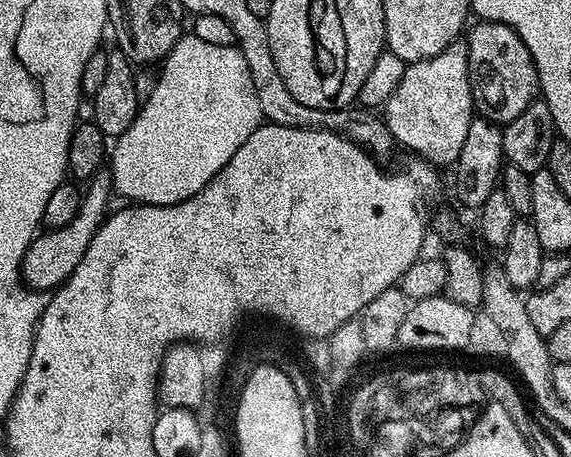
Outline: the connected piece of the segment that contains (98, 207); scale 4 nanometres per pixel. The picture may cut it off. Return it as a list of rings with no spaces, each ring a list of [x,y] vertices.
[[[109,176],[103,177],[93,178],[84,187],[79,216],[75,216],[71,224],[63,224],[63,228],[38,233],[32,244],[25,249],[25,255],[21,257],[21,276],[28,289],[34,292],[52,292],[65,283],[71,272],[75,272],[75,268],[79,268],[83,260],[83,252],[87,252],[87,244],[91,244],[95,232],[111,210],[109,194],[111,195],[113,190],[113,180]]]

